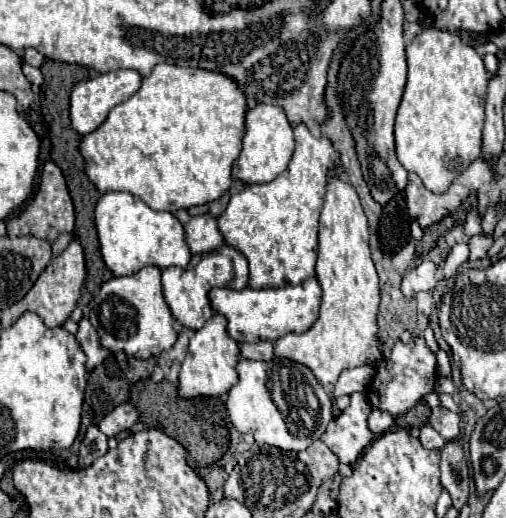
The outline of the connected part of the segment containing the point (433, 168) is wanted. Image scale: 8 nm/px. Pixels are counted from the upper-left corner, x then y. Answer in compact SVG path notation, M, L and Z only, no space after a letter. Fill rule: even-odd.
M438 28L422 30L408 46L408 82L396 114L396 156L400 164L420 176L430 192L442 194L448 190L452 180L464 172L478 156L482 146L482 126L484 126L484 96L488 88L488 72L484 68L482 56L468 44L460 40L458 34L450 34Z

